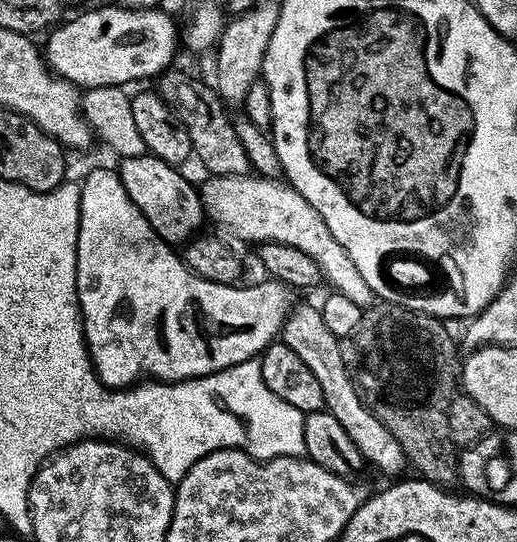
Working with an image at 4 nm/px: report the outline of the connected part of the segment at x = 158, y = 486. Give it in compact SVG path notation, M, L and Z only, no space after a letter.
M96 437L80 439L48 459L33 477L27 503L175 503L175 489L142 451Z

